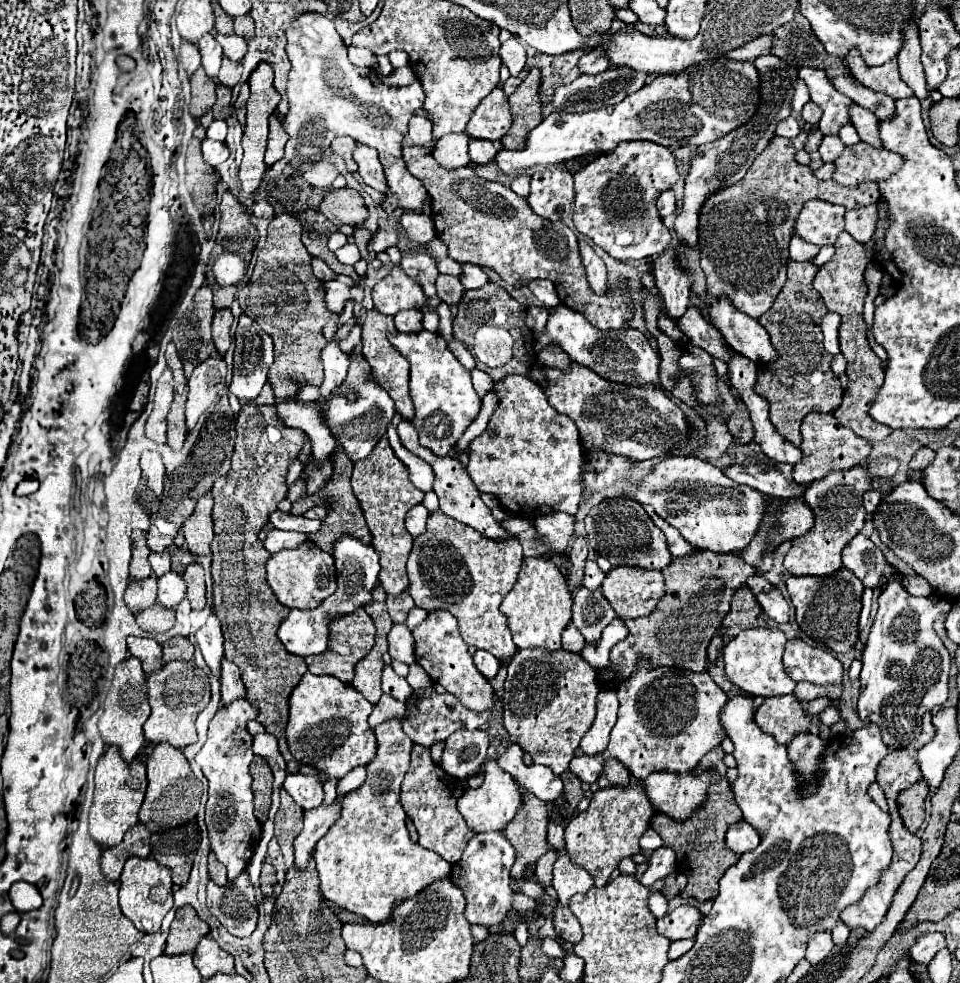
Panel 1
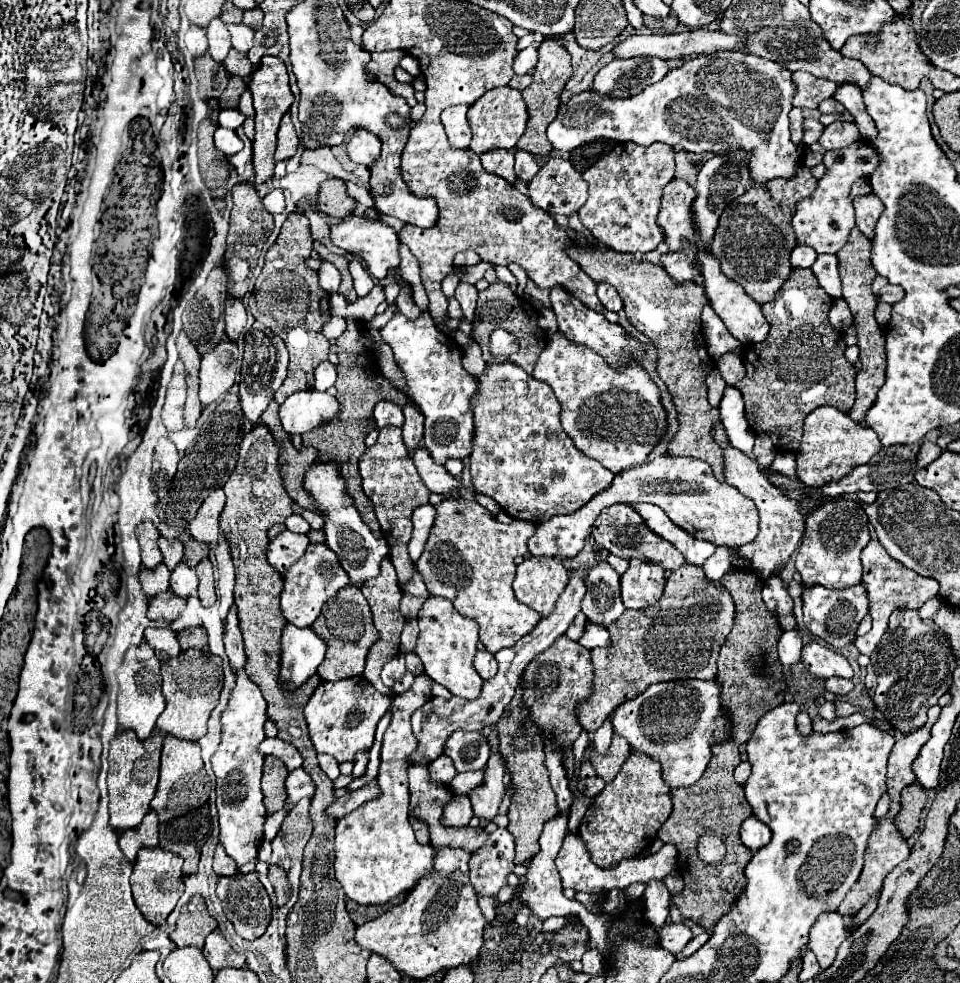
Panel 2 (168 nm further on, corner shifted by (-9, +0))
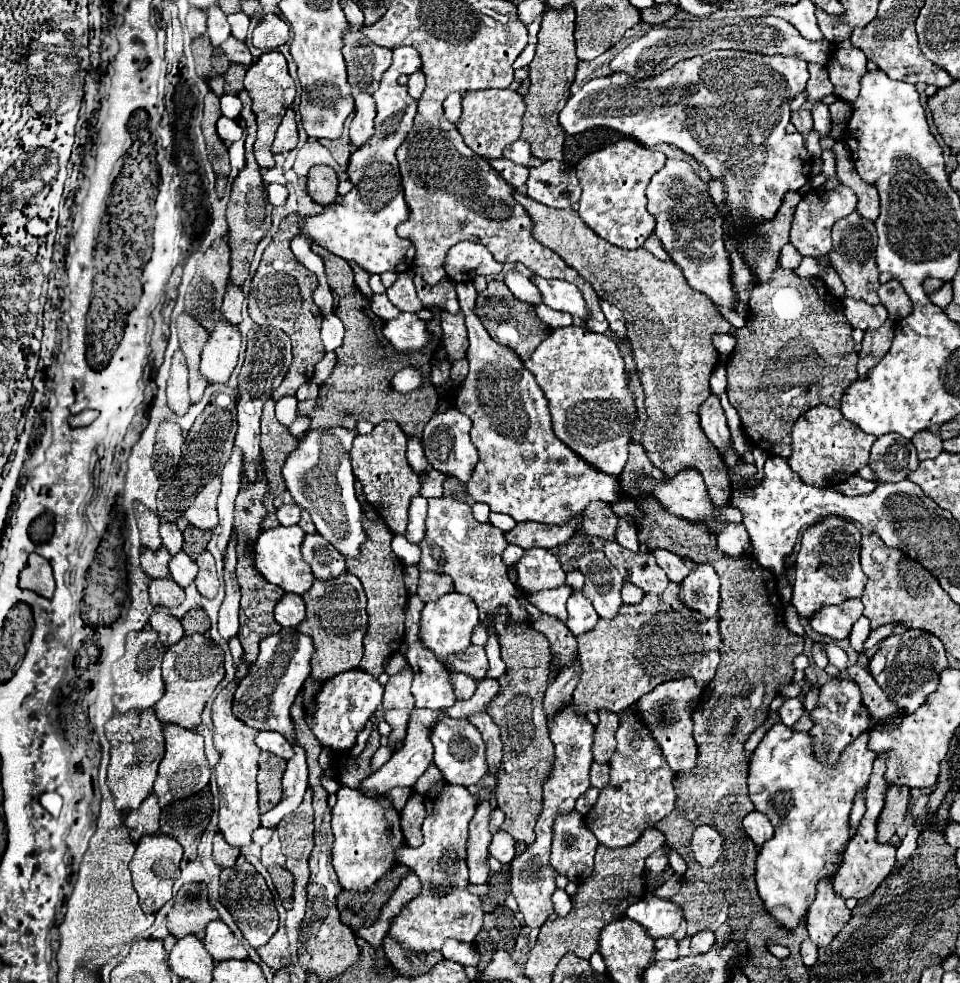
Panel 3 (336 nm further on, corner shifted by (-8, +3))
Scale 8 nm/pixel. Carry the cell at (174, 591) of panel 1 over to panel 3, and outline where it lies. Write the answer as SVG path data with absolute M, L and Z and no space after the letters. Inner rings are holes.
M178 552L176 556L172 556L172 560L170 560L170 576L174 578L174 582L178 586L186 588L190 582L194 582L196 574L198 574L198 566L186 552Z

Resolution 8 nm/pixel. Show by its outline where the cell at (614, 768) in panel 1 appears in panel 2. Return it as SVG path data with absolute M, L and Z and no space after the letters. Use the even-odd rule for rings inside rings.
M613 735L613 743L611 743L609 751L605 755L591 753L591 759L589 761L595 767L597 775L605 783L611 783L615 779L615 775L619 773L619 769L623 767L623 763L627 761L629 751L631 751L631 747L627 745L627 741L623 737L619 737L619 735Z

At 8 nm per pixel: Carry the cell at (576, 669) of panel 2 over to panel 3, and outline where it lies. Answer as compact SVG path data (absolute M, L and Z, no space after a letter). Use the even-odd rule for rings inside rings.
M542 614L538 616L538 620L534 620L534 628L548 638L550 648L552 648L552 660L558 658L558 668L566 666L574 658L578 650L576 638L574 634L570 634L564 622L560 622L556 616Z

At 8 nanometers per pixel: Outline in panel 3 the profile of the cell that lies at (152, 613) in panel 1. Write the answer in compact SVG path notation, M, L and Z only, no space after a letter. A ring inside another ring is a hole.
M168 576L150 580L150 600L154 606L174 608L184 600L184 590Z

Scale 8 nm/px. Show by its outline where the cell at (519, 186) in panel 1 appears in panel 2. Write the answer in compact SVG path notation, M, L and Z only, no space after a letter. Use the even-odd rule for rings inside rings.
M517 149L515 151L515 175L517 175L517 179L527 185L537 171L539 171L539 165L535 163L533 155L527 153L527 151Z

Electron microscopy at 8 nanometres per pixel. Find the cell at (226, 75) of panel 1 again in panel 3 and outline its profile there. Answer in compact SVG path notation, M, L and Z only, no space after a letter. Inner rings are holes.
M230 36L226 42L222 42L220 48L224 50L224 54L228 56L230 62L238 62L238 64L244 64L244 66L252 64L252 54L242 40L236 40L234 36Z

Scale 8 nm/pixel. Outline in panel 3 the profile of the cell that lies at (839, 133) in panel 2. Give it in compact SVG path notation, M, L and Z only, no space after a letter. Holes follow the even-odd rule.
M816 102L814 108L810 110L810 114L812 114L812 120L814 120L814 128L820 132L820 136L828 136L828 132L830 132L830 124L832 124L828 106L822 104L822 102Z

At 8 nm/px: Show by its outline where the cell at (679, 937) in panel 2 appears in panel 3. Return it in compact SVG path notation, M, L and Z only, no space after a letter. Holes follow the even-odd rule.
M660 938L658 950L654 950L656 960L674 960L678 958L678 942L674 938Z

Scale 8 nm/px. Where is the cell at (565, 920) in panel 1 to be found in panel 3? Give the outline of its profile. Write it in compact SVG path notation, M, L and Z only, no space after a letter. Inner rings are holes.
M556 888L554 890L554 894L552 894L552 902L554 902L554 910L556 910L556 914L558 916L566 916L568 912L570 912L570 896L566 894L566 890L560 890L560 888Z

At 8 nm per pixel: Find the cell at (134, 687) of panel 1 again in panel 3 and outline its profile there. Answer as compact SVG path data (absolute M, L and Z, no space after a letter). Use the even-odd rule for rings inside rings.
M142 628L138 632L128 632L126 636L126 652L112 666L114 676L114 706L118 712L128 710L144 710L152 708L164 694L164 682L160 678L162 656L166 648L158 642L158 632L154 628Z

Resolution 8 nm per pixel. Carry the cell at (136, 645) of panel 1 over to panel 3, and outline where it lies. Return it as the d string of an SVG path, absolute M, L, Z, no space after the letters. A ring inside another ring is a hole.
M154 612L150 616L150 626L154 630L158 630L160 642L164 646L172 646L174 642L178 642L184 636L180 620L174 618L174 616L170 616L170 614L166 614L166 612Z

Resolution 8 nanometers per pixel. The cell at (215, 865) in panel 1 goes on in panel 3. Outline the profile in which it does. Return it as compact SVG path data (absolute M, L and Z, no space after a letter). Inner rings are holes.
M220 832L214 836L214 852L212 852L212 856L214 856L214 862L216 862L220 868L230 868L230 866L234 866L238 854L240 854L240 850L238 850L236 846L230 846L230 844L222 838Z

